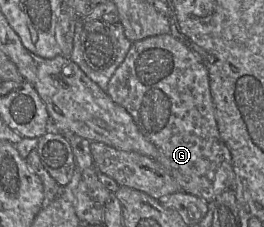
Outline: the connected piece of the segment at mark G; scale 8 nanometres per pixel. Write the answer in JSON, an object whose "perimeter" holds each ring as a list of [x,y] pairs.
{"perimeter":[[[170,33],[134,42],[109,80],[106,93],[116,104],[126,109],[140,132],[156,147],[156,160],[174,178],[181,191],[212,201],[224,190],[233,189],[231,154],[220,137],[208,71],[197,53]]]}

